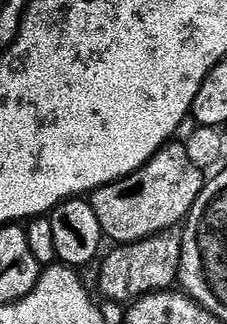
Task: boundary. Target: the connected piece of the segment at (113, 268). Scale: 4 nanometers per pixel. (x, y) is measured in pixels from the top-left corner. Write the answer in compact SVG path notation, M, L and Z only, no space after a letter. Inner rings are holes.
M179 228L167 229L141 241L117 244L106 257L107 253L99 262L100 289L105 293L103 296L109 301L131 303L145 297L147 293L162 293L175 286L172 284L180 273L180 264L186 261L184 238Z

